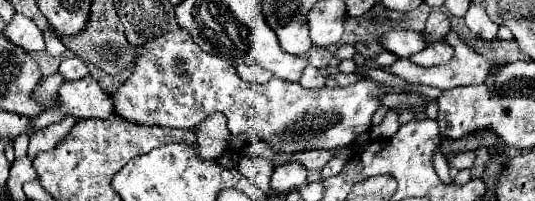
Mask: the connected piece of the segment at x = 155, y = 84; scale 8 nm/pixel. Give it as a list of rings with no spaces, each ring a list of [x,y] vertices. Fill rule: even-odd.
[[[176,29],[172,33],[166,33],[162,37],[156,37],[144,45],[144,51],[138,57],[136,69],[132,77],[118,89],[114,99],[116,113],[124,117],[130,123],[138,125],[158,125],[158,127],[182,127],[192,129],[196,127],[204,117],[210,117],[212,113],[222,113],[228,119],[228,129],[232,131],[232,149],[242,151],[244,155],[252,157],[266,157],[270,163],[282,165],[286,159],[290,159],[292,151],[300,149],[342,149],[350,145],[358,133],[364,129],[370,129],[370,119],[374,111],[380,107],[380,101],[388,95],[388,91],[372,81],[372,79],[360,79],[354,85],[342,87],[342,89],[318,89],[310,91],[304,89],[300,83],[290,83],[272,77],[264,85],[246,83],[238,77],[232,63],[206,55],[190,37],[186,29]],[[178,61],[184,61],[186,75],[178,75]]]

